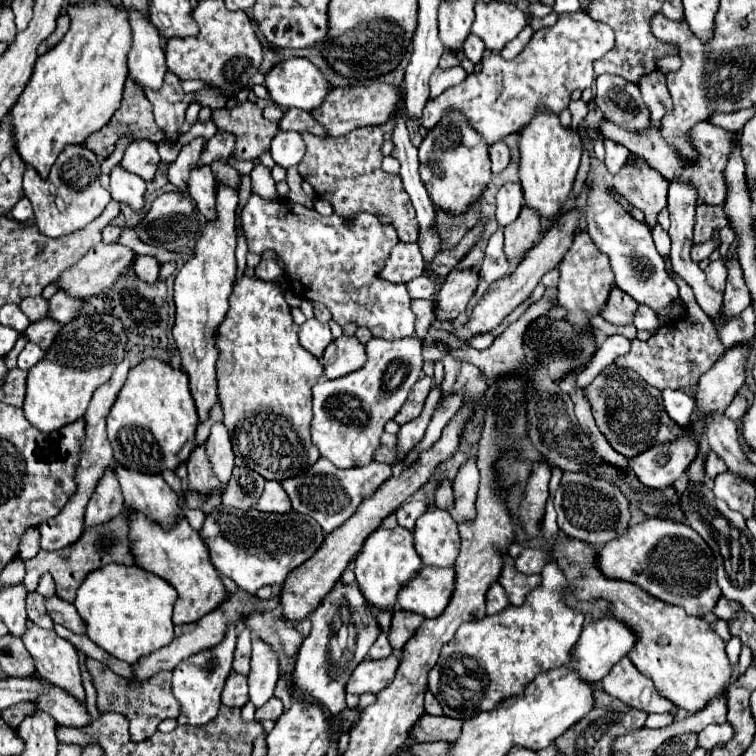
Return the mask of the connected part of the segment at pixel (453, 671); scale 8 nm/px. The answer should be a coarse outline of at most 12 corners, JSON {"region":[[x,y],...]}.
{"region":[[550,561],[522,607],[460,625],[430,669],[470,719],[568,663],[584,613]]}

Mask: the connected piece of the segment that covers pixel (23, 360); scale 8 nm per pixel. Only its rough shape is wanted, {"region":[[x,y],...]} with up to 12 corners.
{"region":[[26,343],[18,355],[18,367],[30,369],[46,353],[38,345]]}

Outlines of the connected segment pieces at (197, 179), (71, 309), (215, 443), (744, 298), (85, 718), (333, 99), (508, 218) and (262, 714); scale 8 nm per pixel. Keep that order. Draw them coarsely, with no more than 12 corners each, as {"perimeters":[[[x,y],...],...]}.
{"perimeters":[[[210,165],[192,169],[190,197],[206,219],[216,217],[216,177]],[[66,291],[50,297],[50,317],[72,323],[86,299],[70,299]],[[214,423],[206,453],[218,479],[228,483],[234,469],[230,431]],[[726,257],[728,281],[722,319],[738,317],[752,303],[738,261]],[[46,687],[36,707],[64,727],[92,723],[86,703]],[[372,81],[334,87],[312,115],[328,135],[394,119],[402,93]],[[506,183],[496,197],[496,219],[508,225],[522,209],[522,185]],[[272,697],[256,709],[256,721],[276,721],[282,715],[280,699]]]}

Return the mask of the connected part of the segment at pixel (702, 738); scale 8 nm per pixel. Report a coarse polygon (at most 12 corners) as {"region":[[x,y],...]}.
{"region":[[730,723],[710,725],[698,733],[698,745],[712,749],[734,737]]}

